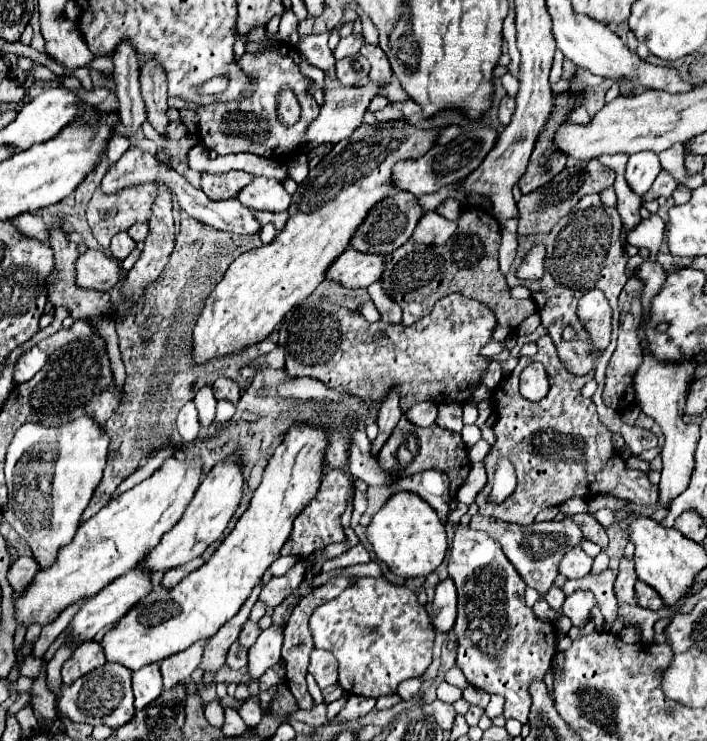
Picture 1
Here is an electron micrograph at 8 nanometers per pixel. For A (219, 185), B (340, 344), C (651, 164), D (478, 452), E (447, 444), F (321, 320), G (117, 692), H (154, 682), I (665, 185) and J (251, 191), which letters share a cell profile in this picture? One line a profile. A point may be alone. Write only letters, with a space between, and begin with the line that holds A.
A
B F
C
D
E
G
H
I
J

